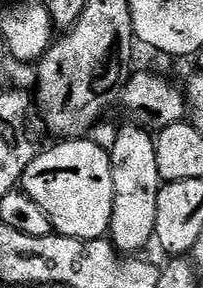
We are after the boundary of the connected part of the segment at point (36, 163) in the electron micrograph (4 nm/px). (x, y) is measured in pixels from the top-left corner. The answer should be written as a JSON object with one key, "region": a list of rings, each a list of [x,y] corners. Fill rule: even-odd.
{"region":[[[89,137],[65,139],[54,142],[54,147],[49,147],[46,151],[38,150],[19,180],[20,190],[29,195],[31,201],[35,201],[39,209],[43,209],[43,213],[47,213],[53,231],[58,235],[76,239],[104,239],[108,236],[115,197],[115,185],[111,181],[111,161],[108,150],[91,140]]]}

